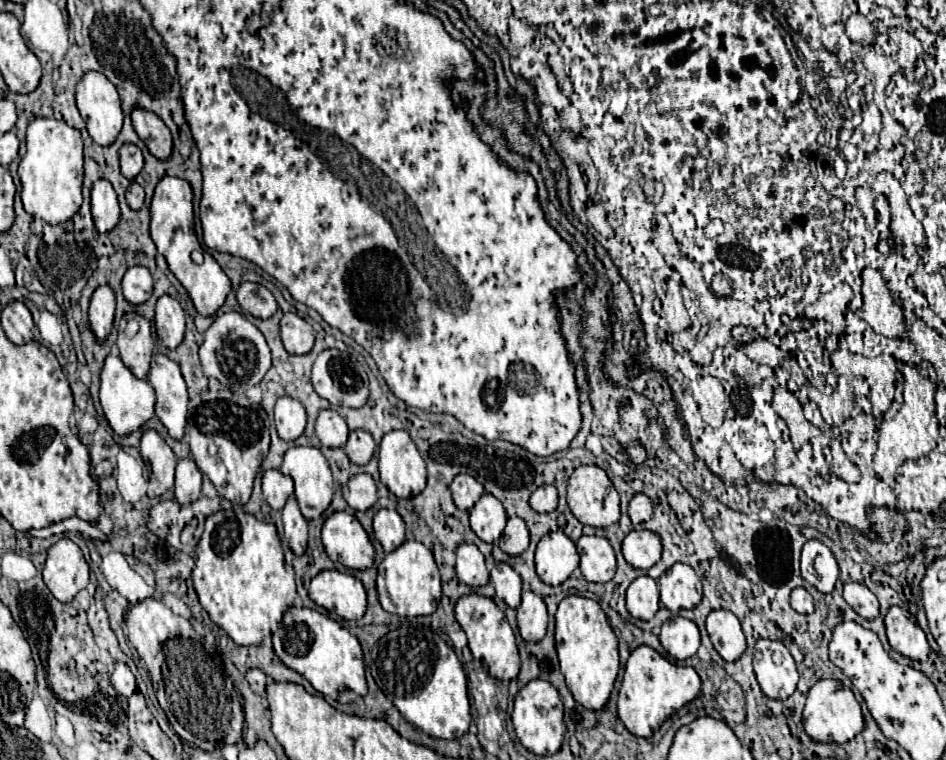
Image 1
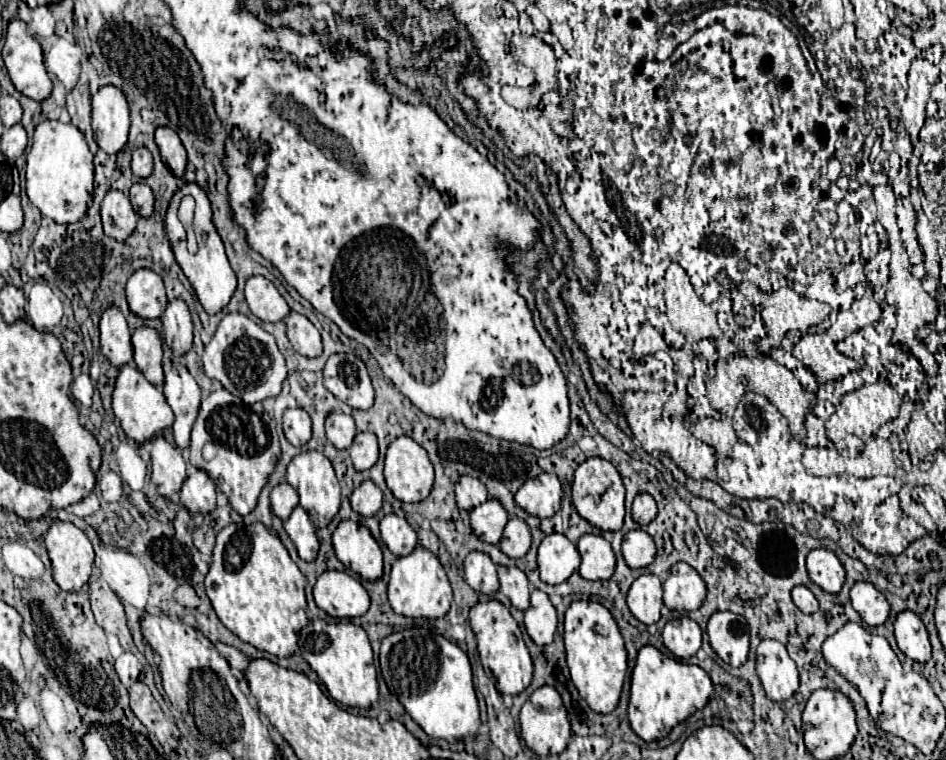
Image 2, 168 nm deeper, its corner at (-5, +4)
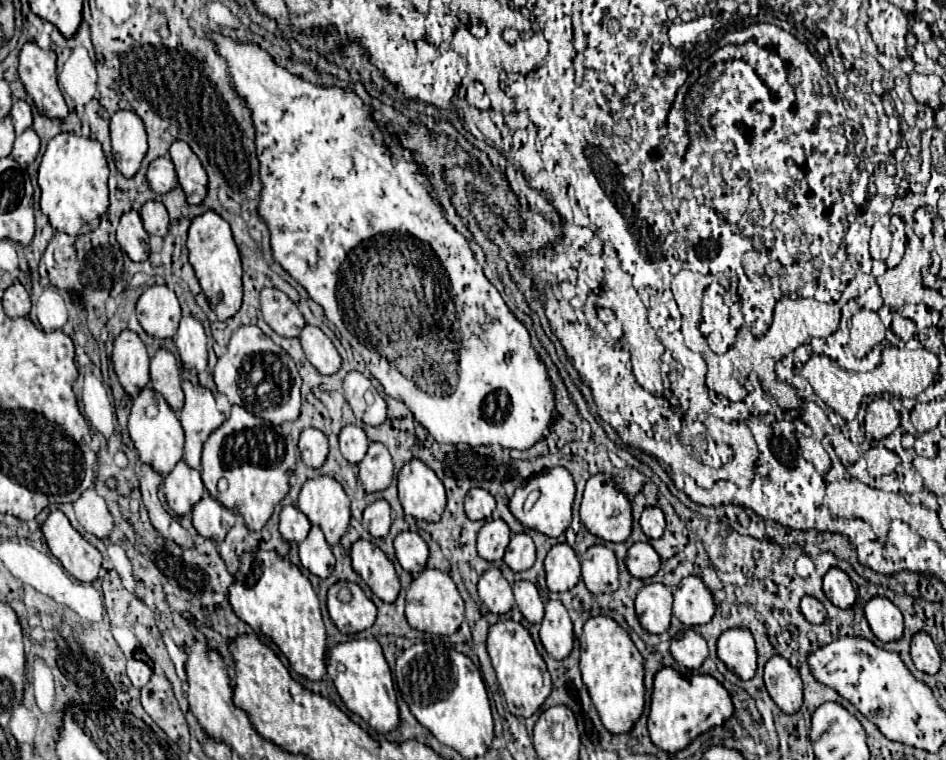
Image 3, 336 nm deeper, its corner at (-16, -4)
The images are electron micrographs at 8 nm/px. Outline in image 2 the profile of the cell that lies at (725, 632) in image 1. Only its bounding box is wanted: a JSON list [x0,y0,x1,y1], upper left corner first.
[707,611,749,667]

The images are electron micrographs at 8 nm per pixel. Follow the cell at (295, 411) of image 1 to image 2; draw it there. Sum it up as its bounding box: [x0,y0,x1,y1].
[283,407,311,447]

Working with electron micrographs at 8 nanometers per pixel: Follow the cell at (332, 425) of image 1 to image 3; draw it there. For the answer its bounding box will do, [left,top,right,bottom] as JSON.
[340,425,368,463]

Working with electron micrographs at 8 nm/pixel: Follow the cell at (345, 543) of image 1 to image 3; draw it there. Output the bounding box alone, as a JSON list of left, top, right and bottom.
[352,541,400,603]

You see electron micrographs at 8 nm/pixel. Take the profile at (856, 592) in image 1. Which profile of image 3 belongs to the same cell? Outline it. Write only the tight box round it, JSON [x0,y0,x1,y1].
[864,597,904,641]

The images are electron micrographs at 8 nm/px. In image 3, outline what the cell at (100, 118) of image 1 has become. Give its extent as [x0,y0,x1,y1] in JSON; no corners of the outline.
[110,111,148,177]

